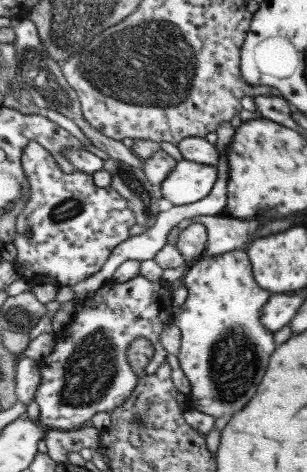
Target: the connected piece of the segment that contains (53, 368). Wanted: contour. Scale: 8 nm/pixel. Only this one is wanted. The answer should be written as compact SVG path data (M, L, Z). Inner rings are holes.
M137 275L121 284L115 284L115 292L111 286L103 284L90 296L77 301L72 321L63 328L61 333L55 335L53 351L37 362L40 382L33 399L38 406L41 425L47 430L81 429L82 424L90 420L93 415L99 412L108 413L113 408L121 407L137 385L137 376L131 372L129 363L125 360L125 346L133 339L147 339L153 346L151 359L143 368L145 375L154 376L159 367L166 363L166 353L159 343L158 336L163 325L172 320L172 296L168 290L168 284L161 278L152 282L142 275Z

